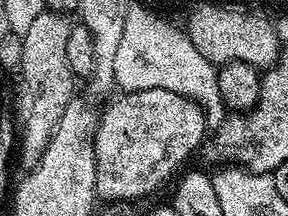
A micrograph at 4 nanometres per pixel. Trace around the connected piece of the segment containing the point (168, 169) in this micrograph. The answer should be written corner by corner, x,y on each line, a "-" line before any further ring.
170,89
130,91
119,97
121,99
114,100
105,111
102,111
100,124
96,126
96,193
101,200
140,199
143,195
158,190
172,174
175,176
185,166
183,163
195,153
196,146
203,141
204,131
206,132
204,110
194,99
170,93

